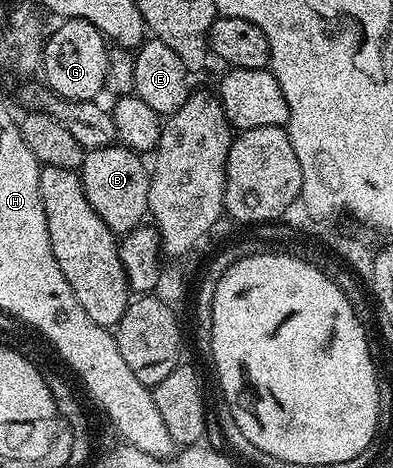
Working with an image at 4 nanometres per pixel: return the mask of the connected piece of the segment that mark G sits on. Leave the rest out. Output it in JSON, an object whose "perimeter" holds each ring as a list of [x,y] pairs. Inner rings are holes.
{"perimeter":[[[62,19],[58,24],[61,25],[54,32],[52,29],[48,33],[45,50],[41,53],[44,83],[50,92],[65,100],[97,100],[105,92],[110,45],[91,22]]]}

